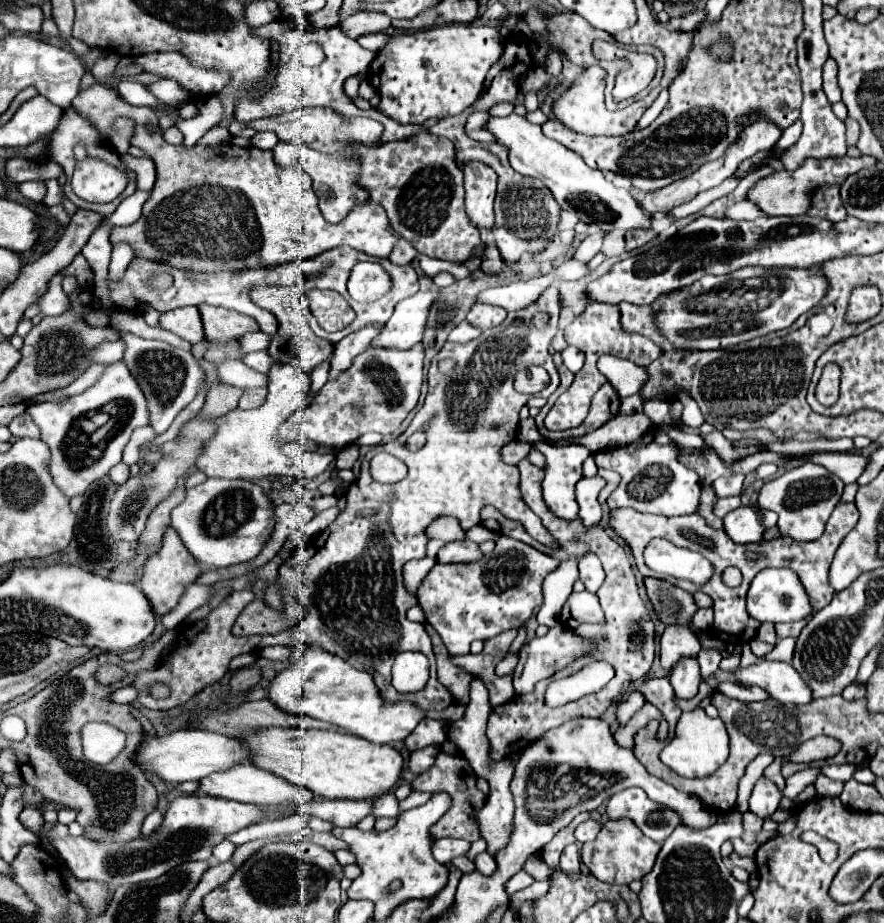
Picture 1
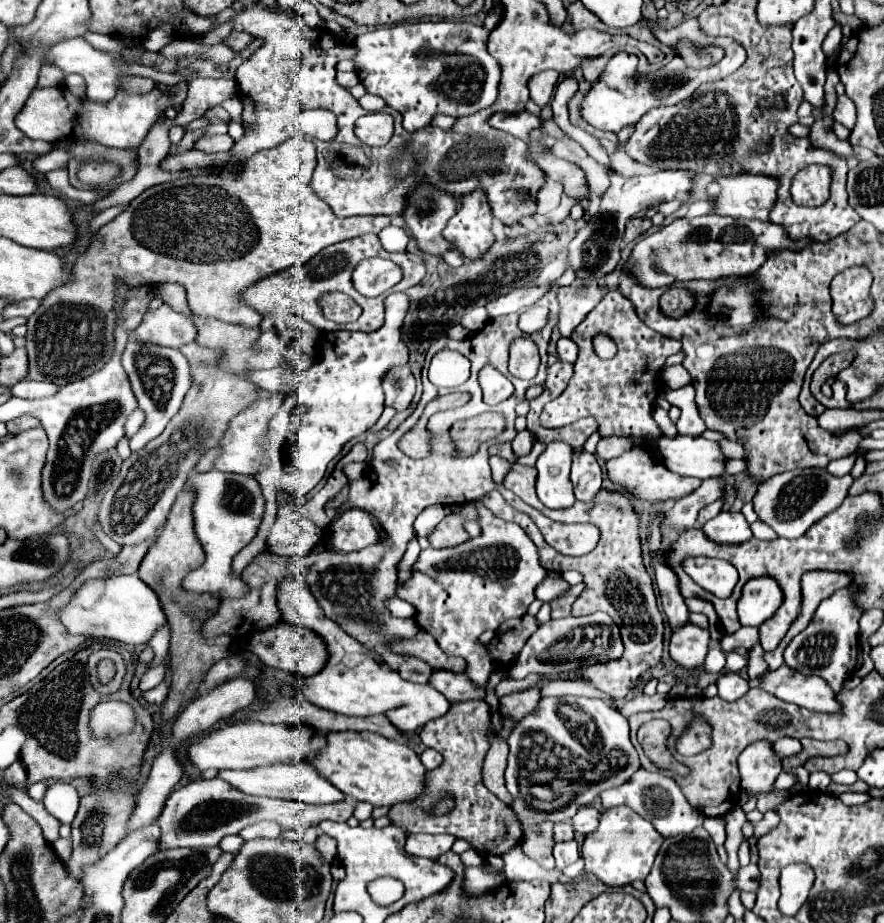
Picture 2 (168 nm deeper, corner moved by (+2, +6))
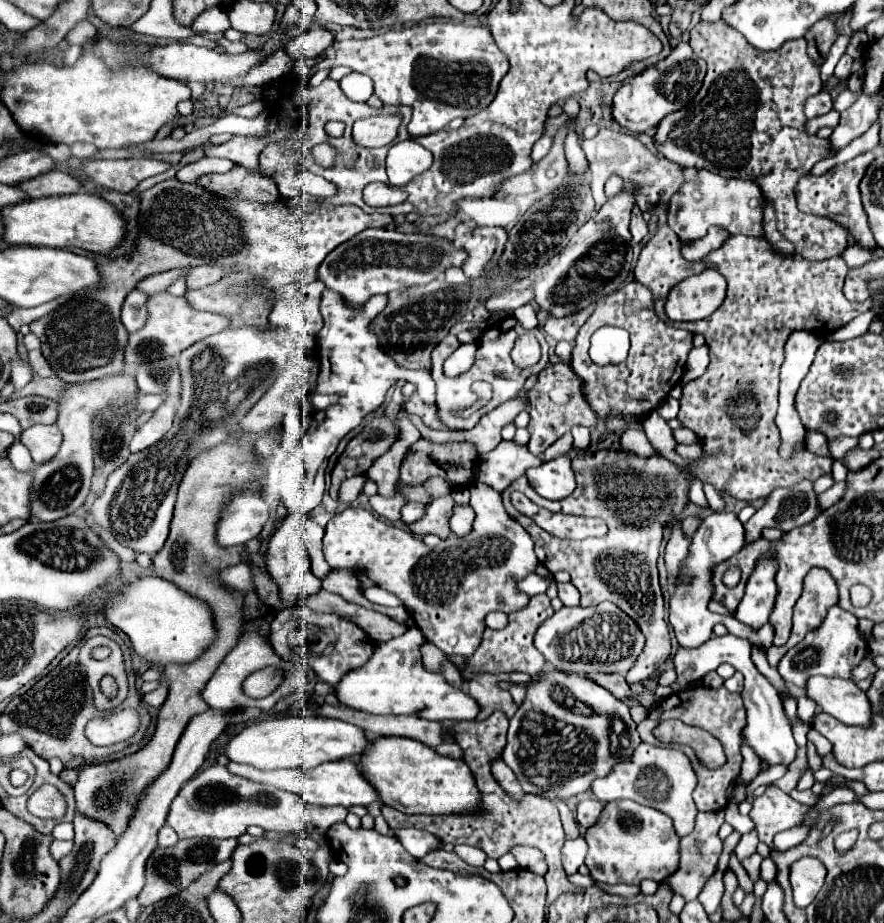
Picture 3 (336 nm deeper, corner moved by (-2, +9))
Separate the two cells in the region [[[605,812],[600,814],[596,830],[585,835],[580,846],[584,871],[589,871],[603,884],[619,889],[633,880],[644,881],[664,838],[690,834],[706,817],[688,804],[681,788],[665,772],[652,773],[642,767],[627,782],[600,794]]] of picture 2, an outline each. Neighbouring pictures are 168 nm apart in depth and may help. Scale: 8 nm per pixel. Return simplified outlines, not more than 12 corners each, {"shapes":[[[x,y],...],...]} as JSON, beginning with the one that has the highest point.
{"shapes":[[[642,767],[601,792],[664,838],[690,834],[706,817],[665,772]],[[628,806],[600,814],[584,871],[613,889],[646,880],[664,836]]]}

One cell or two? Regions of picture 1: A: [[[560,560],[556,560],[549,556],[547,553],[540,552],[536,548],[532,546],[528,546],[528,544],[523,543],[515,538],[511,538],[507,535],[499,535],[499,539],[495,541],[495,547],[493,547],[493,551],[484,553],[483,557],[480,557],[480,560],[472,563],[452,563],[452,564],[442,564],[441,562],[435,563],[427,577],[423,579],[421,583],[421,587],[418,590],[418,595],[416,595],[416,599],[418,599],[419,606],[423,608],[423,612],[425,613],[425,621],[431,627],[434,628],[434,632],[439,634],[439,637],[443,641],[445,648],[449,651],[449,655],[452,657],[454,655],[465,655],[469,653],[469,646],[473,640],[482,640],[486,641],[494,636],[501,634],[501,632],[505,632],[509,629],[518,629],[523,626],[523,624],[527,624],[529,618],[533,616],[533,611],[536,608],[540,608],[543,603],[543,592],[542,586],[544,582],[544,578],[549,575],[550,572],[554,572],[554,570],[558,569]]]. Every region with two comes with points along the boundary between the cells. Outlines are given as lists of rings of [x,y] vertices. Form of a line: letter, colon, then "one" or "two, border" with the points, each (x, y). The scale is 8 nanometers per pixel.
A: one

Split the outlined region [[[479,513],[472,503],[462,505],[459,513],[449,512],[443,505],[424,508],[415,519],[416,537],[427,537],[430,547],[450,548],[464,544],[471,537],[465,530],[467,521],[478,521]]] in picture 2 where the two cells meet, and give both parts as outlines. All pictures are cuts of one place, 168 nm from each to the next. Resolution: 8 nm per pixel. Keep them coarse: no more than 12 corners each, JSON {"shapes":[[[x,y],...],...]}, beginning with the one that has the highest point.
{"shapes":[[[472,503],[459,513],[448,512],[426,536],[430,547],[441,549],[472,538],[465,523],[478,521]],[[443,505],[424,508],[415,519],[416,537],[426,537],[447,516]]]}

